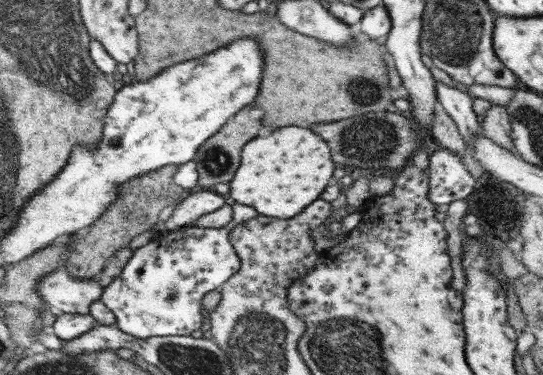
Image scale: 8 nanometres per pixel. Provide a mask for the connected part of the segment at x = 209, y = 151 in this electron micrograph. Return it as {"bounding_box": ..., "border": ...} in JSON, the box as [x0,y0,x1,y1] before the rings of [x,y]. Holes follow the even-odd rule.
{"bounding_box":[196,109,263,189],"border":[[[243,109],[239,115],[232,117],[231,121],[224,125],[224,128],[213,136],[203,147],[199,150],[196,157],[197,163],[199,163],[199,171],[201,171],[200,187],[205,189],[208,187],[214,187],[219,183],[229,183],[235,179],[235,173],[239,171],[241,167],[241,161],[243,161],[243,149],[249,141],[253,141],[259,133],[261,133],[261,127],[263,127],[263,121],[261,117],[257,115],[259,109]],[[225,155],[227,155],[227,161],[225,161]]]}

